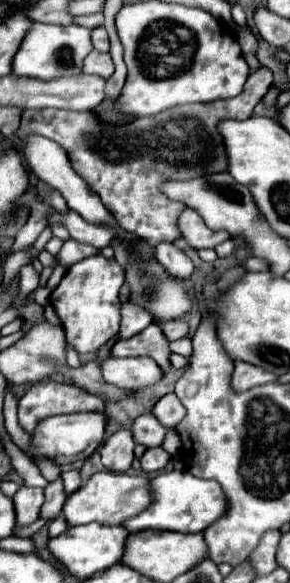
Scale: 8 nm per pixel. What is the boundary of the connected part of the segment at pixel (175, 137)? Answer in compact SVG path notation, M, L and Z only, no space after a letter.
M261 67L249 75L245 91L233 99L173 107L161 115L133 119L119 127L103 125L93 111L23 111L17 137L39 133L61 143L69 151L73 169L101 197L119 227L135 233L151 247L157 247L163 241L171 243L181 237L177 235L177 215L185 209L181 203L173 203L161 195L161 179L191 179L193 175L207 175L209 171L227 171L225 149L217 135L217 123L221 119L251 117L253 107L263 99L271 83L271 71Z

